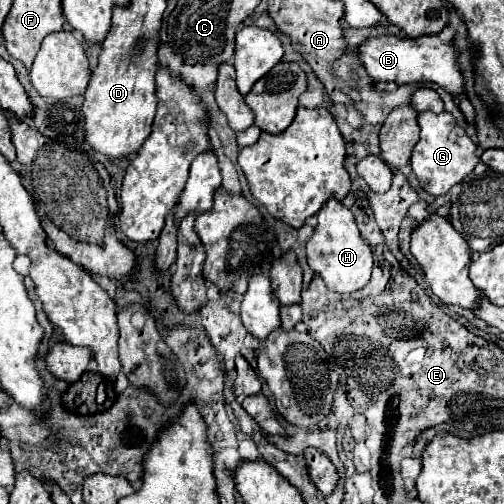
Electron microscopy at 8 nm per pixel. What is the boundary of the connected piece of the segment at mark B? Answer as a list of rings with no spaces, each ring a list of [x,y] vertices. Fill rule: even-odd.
[[[382,35],[370,37],[358,45],[358,59],[374,81],[384,83],[438,83],[448,93],[462,93],[462,73],[456,63],[456,49],[452,45],[444,45],[438,35],[422,35],[416,39]]]

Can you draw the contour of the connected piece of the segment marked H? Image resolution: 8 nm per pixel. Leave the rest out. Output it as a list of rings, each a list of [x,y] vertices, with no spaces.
[[[330,199],[318,211],[318,225],[314,229],[312,239],[306,245],[308,265],[320,275],[330,291],[352,293],[362,289],[370,281],[372,273],[372,251],[370,245],[362,239],[360,229],[354,221],[350,209],[346,209],[340,201]]]

